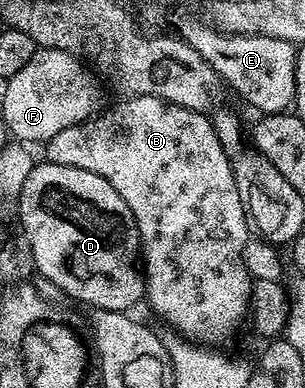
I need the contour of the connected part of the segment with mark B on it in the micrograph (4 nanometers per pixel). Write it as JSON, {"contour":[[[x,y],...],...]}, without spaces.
{"contour":[[[132,95],[123,98],[122,103],[115,107],[99,110],[97,113],[85,119],[82,123],[68,125],[68,129],[60,129],[56,137],[52,137],[44,144],[45,162],[55,163],[56,165],[68,165],[72,169],[88,169],[88,173],[96,173],[96,177],[104,177],[120,197],[124,197],[124,205],[132,209],[132,217],[136,217],[136,229],[140,233],[142,250],[140,252],[140,267],[144,272],[146,280],[145,302],[150,302],[150,307],[163,319],[167,328],[173,329],[182,338],[189,341],[197,341],[202,345],[226,345],[234,335],[234,327],[238,327],[248,315],[250,305],[250,289],[252,280],[248,269],[244,265],[244,249],[246,248],[247,239],[251,238],[252,232],[249,223],[246,222],[244,205],[240,201],[240,193],[236,189],[236,177],[230,168],[228,157],[220,145],[220,137],[216,137],[216,129],[209,114],[184,109],[175,103],[164,101],[160,97],[151,95]]]}

